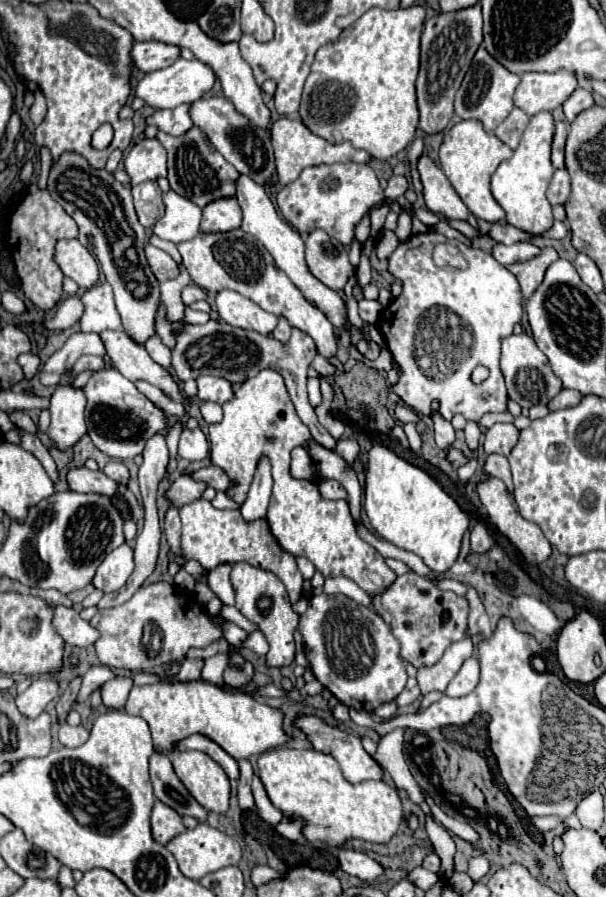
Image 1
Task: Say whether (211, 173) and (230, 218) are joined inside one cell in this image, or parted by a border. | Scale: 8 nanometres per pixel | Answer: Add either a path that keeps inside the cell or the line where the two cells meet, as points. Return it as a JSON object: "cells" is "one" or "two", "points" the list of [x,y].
{"cells":"two","points":[[202,208],[204,208],[208,203],[210,203],[210,201],[213,201],[214,199],[235,196]]}

